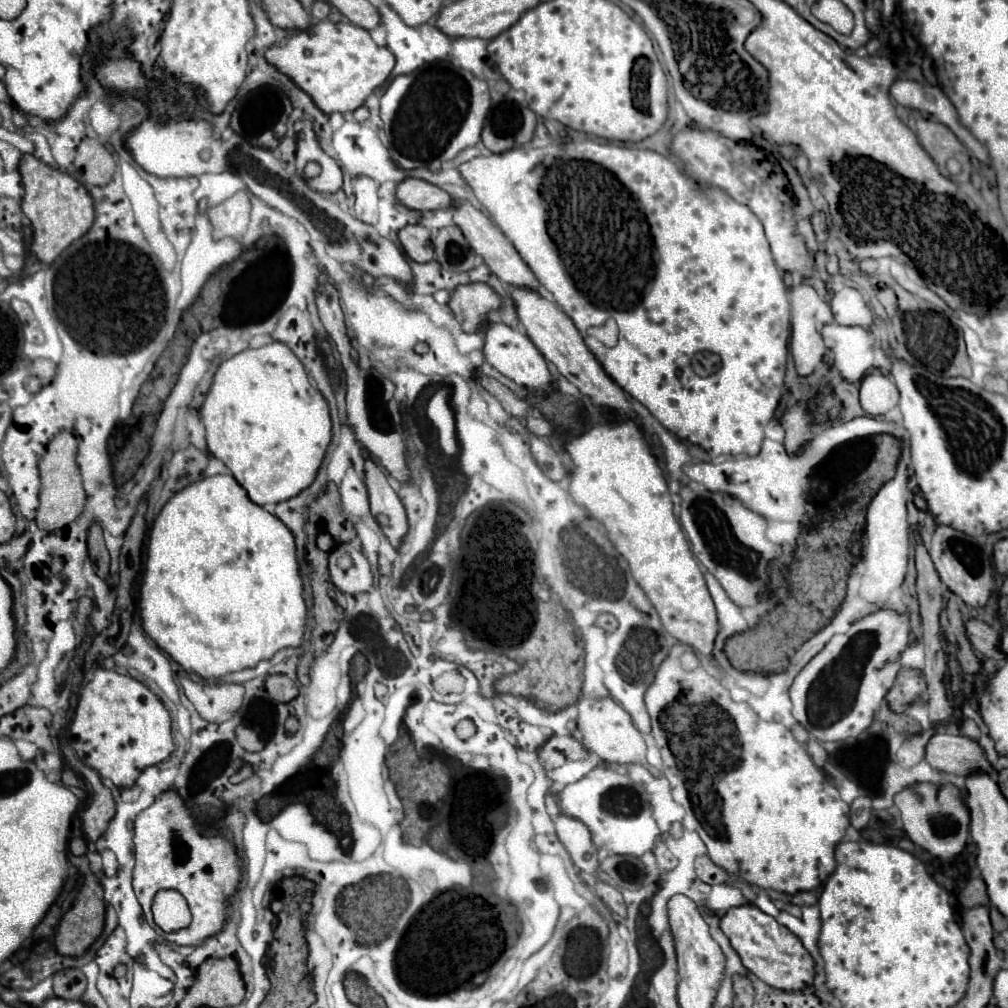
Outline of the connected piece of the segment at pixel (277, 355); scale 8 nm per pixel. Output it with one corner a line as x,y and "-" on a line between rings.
269,342
261,348
247,348
219,364
207,398
199,410
205,424
205,438
209,452
219,458
247,490
251,502
265,506
289,500
305,490
313,480
331,442
329,406
321,392
311,386
303,364
281,342

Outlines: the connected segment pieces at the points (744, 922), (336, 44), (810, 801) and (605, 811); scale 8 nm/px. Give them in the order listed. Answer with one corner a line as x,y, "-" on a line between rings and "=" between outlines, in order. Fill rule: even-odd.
743,904
727,910
727,914
719,918
719,928
729,938
743,966
765,984
785,992
805,990
807,986
813,984
813,978
815,978
813,958
803,948
801,940
793,932
789,932
785,926
781,926
773,916
761,912
755,904
=
325,20
311,24
307,30
287,30
285,34
287,40
281,46
269,46
265,58
307,92
323,114
345,114
359,108
389,78
395,66
395,56
385,46
377,46
369,32
355,24
333,24
=
675,644
669,652
669,656
661,662
657,674
655,674
655,680
653,684
647,688
645,692
645,704
647,704
647,712
651,718
659,718
659,712
661,712
661,728
665,730
665,736
667,736
667,744
661,746
661,754
663,754
663,766
665,766
665,776
669,778
671,782
671,788
673,788
673,798
683,804
685,808
685,820
683,824
691,830
695,830
701,840
705,842
707,850
709,850
709,858
725,868
727,872
735,874
737,878
749,882
749,884
757,884
761,888
771,888
771,890
777,890
777,892
783,892
783,894
797,894
797,892
803,892
803,890
813,890
817,886
821,886
829,876
831,872
835,870
835,846
837,842
843,840
845,836
845,828
849,826
849,804
845,804
841,798
839,798
839,790
829,784
825,772
811,760
811,756
807,754
807,748
803,744
799,744
795,740
795,736
791,734
789,728
785,728
783,724
777,724
777,722
763,722
763,720
753,720
753,710
747,706
747,704
737,704
731,700
729,696
729,690
715,678
711,676
705,668
697,666
693,670
685,670
683,668
683,662
681,662
681,654
683,650
689,650
689,646
683,646
683,644
=
617,766
595,768
579,782
569,784
559,794
559,808
565,816
581,820
591,830
593,844
597,848
605,848
613,854
643,856
645,852
653,850
661,834
655,818
651,816
645,790
635,784
623,768

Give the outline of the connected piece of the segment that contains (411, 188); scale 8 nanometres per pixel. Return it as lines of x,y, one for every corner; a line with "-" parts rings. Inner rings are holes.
409,178
409,180
403,180
401,184
397,184
395,198
403,206
407,206
411,210
419,210
419,212
451,208
451,204
453,204
453,198
445,190
433,186
425,180
417,180
417,178

